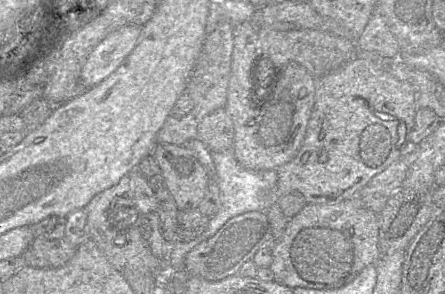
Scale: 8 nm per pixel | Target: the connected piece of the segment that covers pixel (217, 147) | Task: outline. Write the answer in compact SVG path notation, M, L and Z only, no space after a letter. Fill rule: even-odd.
M224 108L205 116L198 125L197 138L211 152L231 152L234 135L233 122Z

